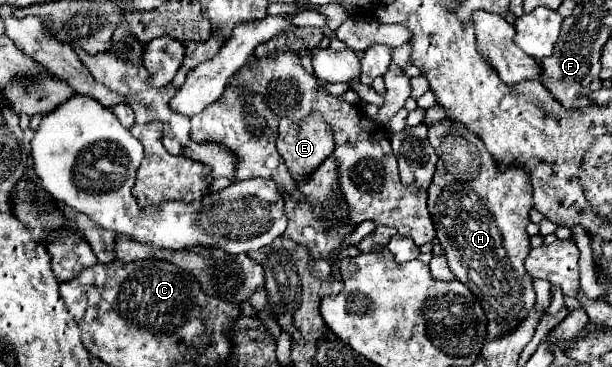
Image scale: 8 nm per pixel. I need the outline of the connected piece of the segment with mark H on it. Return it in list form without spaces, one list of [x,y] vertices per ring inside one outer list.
[[[438,122],[438,124],[430,126],[430,128],[428,128],[428,140],[430,140],[430,144],[432,144],[432,148],[434,148],[436,156],[438,156],[436,172],[434,172],[432,184],[430,184],[430,188],[428,188],[428,212],[430,212],[430,218],[432,218],[434,228],[436,228],[436,238],[438,238],[442,250],[444,250],[444,254],[446,254],[446,258],[448,258],[448,266],[450,266],[450,270],[454,272],[456,280],[460,280],[462,284],[466,284],[466,286],[470,288],[470,292],[476,296],[476,300],[480,302],[480,306],[484,308],[486,318],[488,318],[488,340],[494,340],[496,336],[514,330],[514,328],[528,316],[528,312],[530,312],[532,306],[534,306],[532,276],[530,276],[530,274],[526,272],[526,268],[524,268],[524,260],[526,260],[526,256],[530,254],[530,236],[526,234],[526,224],[530,222],[528,212],[530,212],[530,208],[532,208],[530,176],[528,176],[524,170],[520,170],[520,168],[508,168],[508,170],[504,170],[504,172],[498,172],[498,170],[496,170],[496,162],[494,162],[494,158],[490,156],[490,152],[486,150],[486,146],[482,144],[482,140],[480,140],[476,134],[470,134],[470,130],[466,130],[464,126],[458,126],[458,122],[456,122],[456,124],[452,124],[452,122]]]

